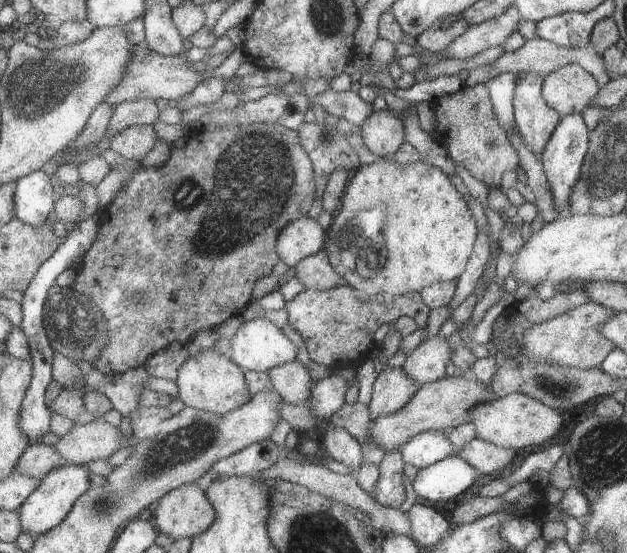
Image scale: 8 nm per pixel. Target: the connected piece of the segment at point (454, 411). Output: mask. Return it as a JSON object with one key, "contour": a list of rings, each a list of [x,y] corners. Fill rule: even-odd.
{"contour":[[[445,375],[439,380],[423,383],[413,393],[407,404],[397,412],[383,415],[371,421],[370,435],[374,447],[383,447],[385,451],[399,448],[412,436],[425,431],[446,432],[460,424],[470,422],[469,409],[476,404],[497,398],[489,385],[475,380],[467,380],[460,375]]]}

